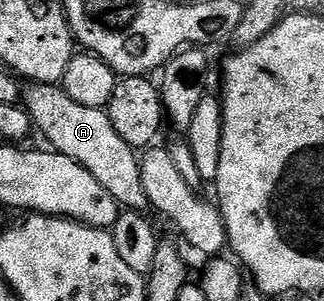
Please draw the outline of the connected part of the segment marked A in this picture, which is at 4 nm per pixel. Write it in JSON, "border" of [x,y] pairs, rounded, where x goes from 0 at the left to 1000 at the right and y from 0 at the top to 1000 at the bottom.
{"border":[[[93,276],[65,299],[62,336],[93,379],[93,412],[108,432],[130,439],[151,492],[170,508],[210,515],[259,568],[272,568],[333,631],[333,648],[358,661],[367,684],[401,701],[438,701],[457,671],[444,648],[444,621],[432,608],[432,522],[414,492],[383,462],[358,422],[346,422],[346,395],[324,362],[259,355],[222,329],[179,282],[123,282]]]}

